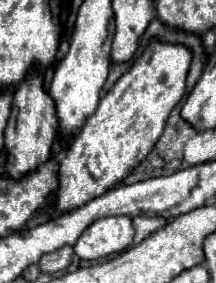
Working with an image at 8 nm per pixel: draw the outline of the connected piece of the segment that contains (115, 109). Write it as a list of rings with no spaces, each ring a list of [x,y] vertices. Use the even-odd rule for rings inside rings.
[[[150,42],[136,64],[114,84],[114,88],[100,100],[96,112],[86,120],[80,132],[74,136],[68,146],[66,158],[58,166],[58,190],[56,190],[56,206],[84,206],[92,198],[108,192],[110,188],[122,184],[122,180],[150,154],[158,138],[162,136],[164,122],[172,108],[180,102],[186,90],[186,74],[190,68],[192,52],[184,46]]]

